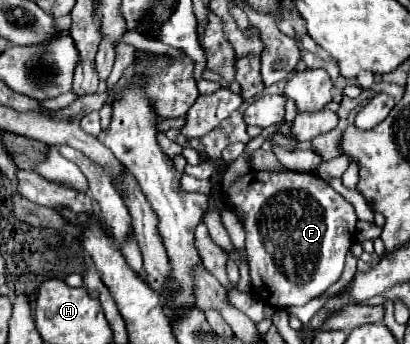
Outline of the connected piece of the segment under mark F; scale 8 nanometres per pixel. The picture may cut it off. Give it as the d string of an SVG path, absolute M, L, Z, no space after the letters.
M251 170L225 192L229 210L243 216L253 290L275 308L303 306L333 286L355 242L353 206L317 174Z

